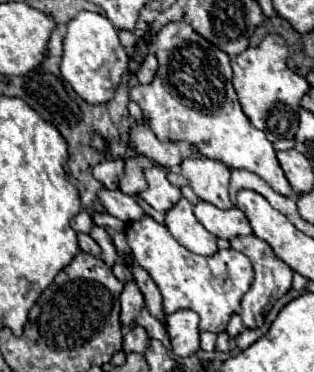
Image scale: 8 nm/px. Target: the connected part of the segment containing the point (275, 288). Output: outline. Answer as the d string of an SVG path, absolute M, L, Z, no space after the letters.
M254 234L238 236L238 238L230 240L230 244L232 244L234 250L240 250L242 254L246 254L250 258L252 266L254 266L254 274L256 276L254 276L254 282L252 282L250 290L242 298L242 314L240 316L242 316L244 326L258 328L258 326L264 324L264 316L270 312L272 304L290 290L290 286L292 286L292 268L274 254L270 244L266 244L264 240L256 238Z

